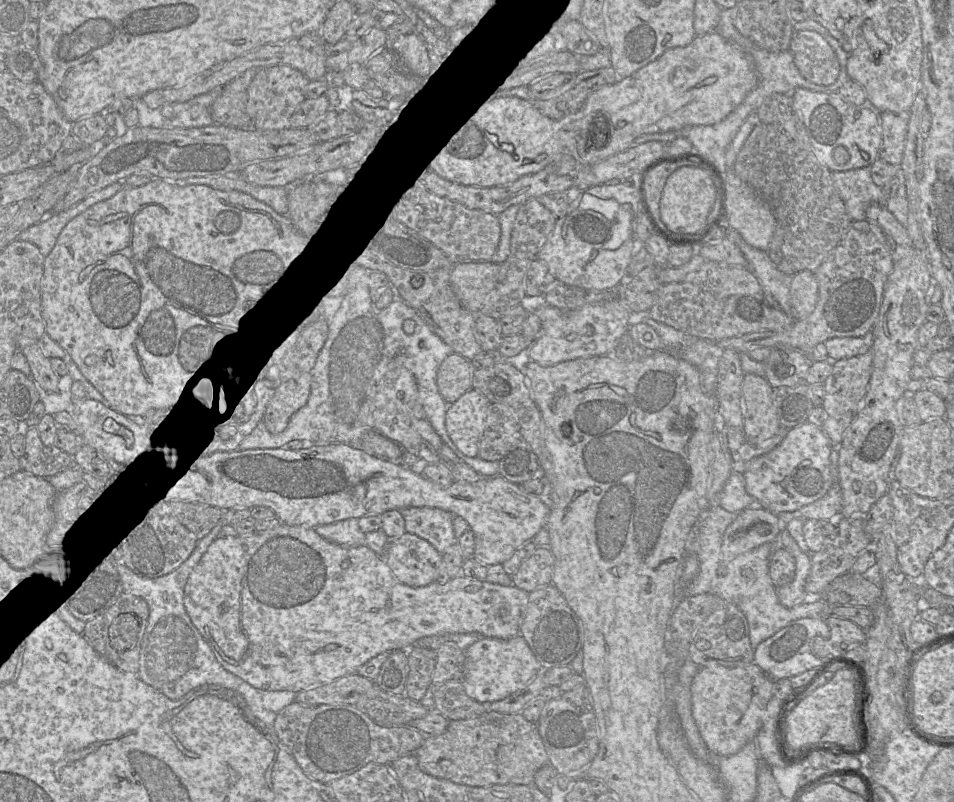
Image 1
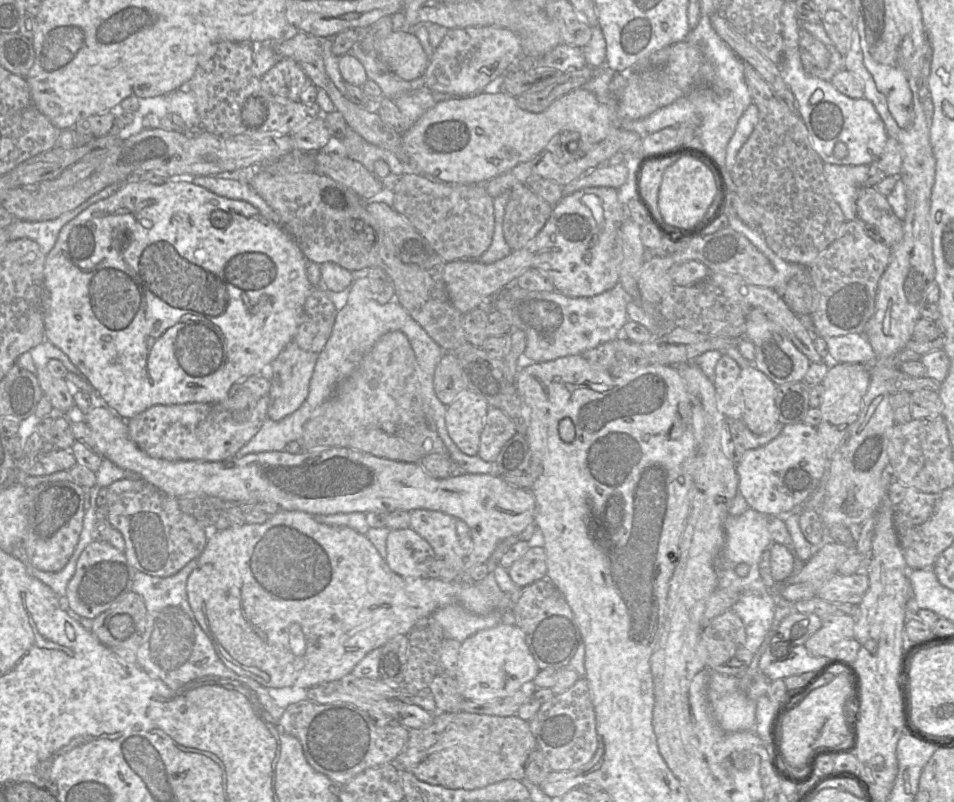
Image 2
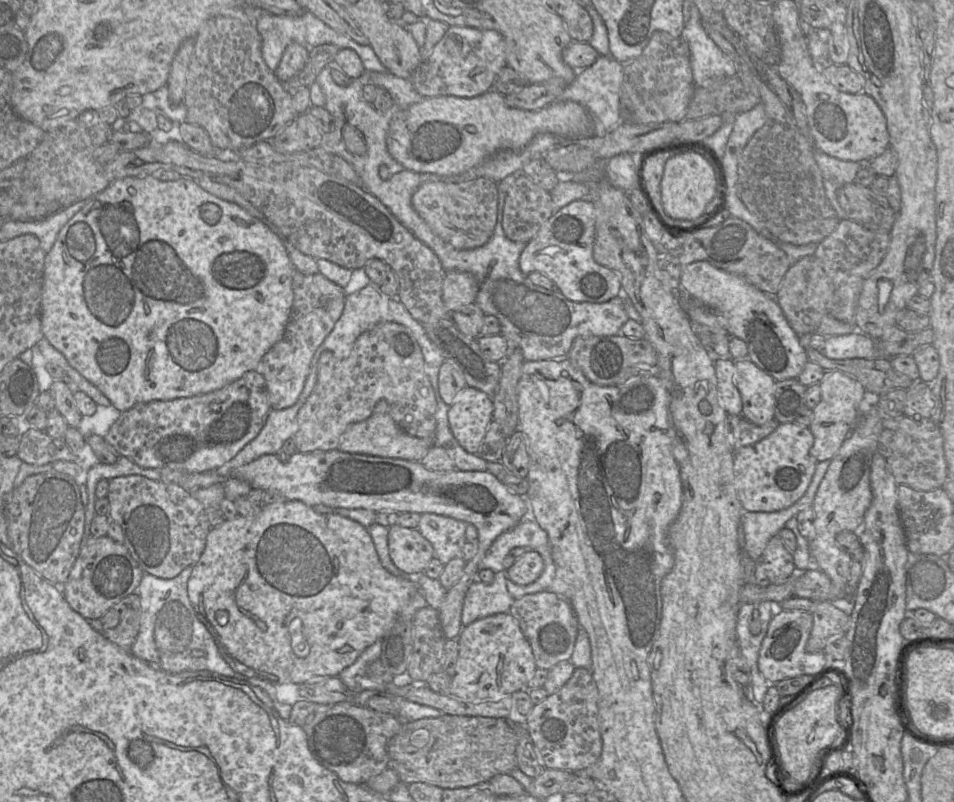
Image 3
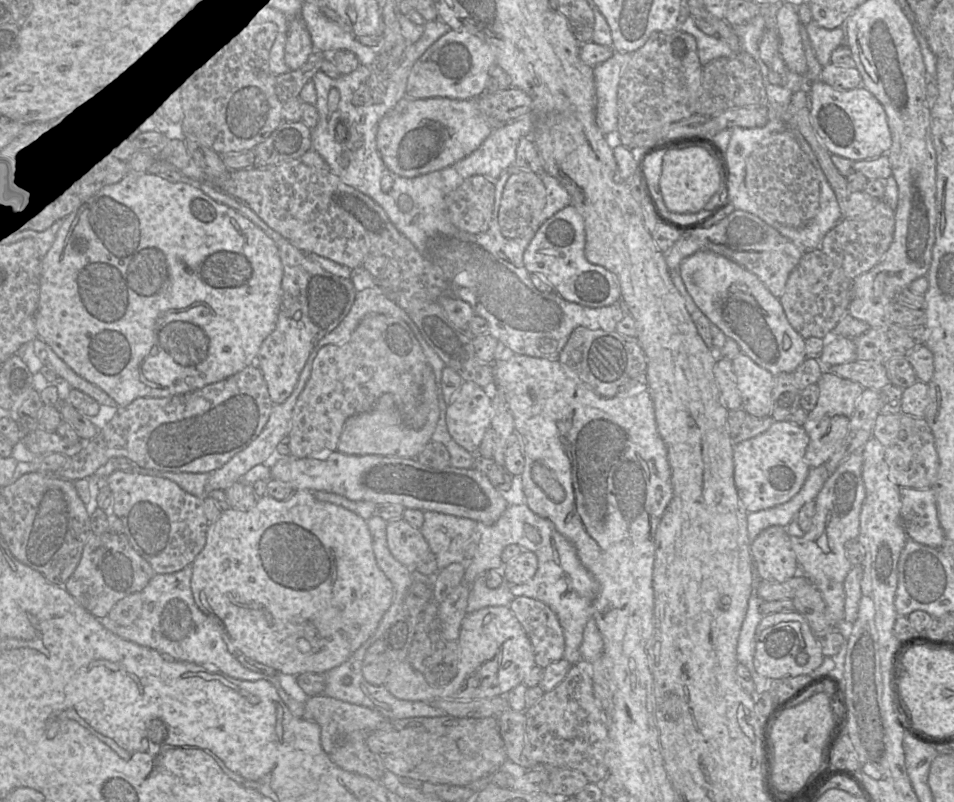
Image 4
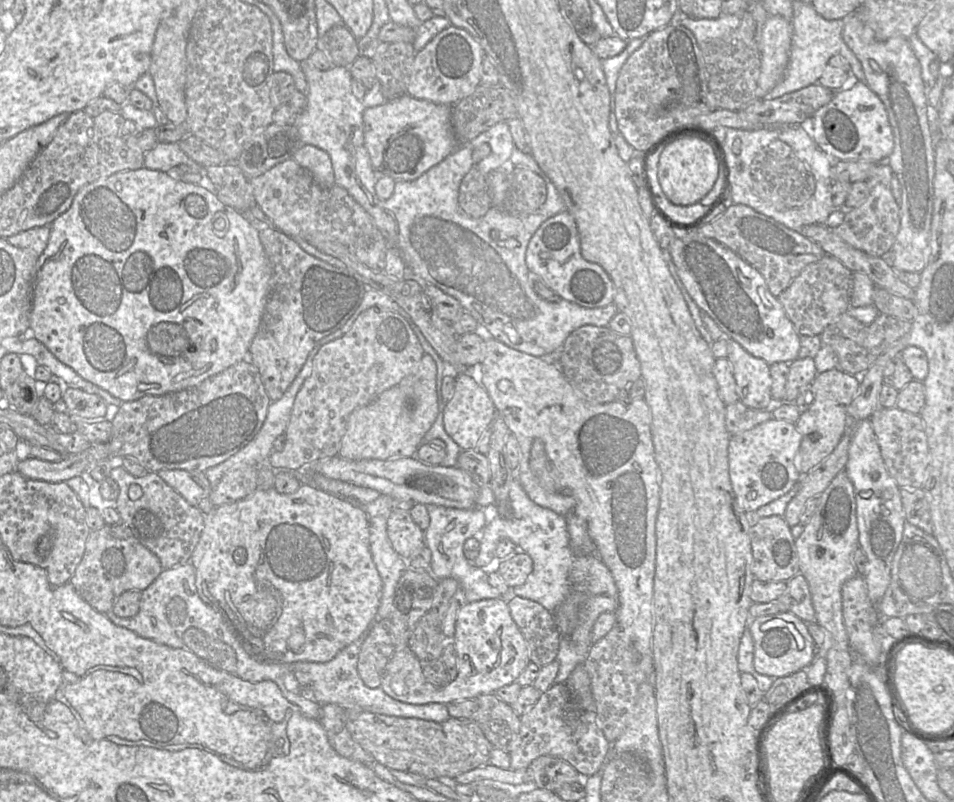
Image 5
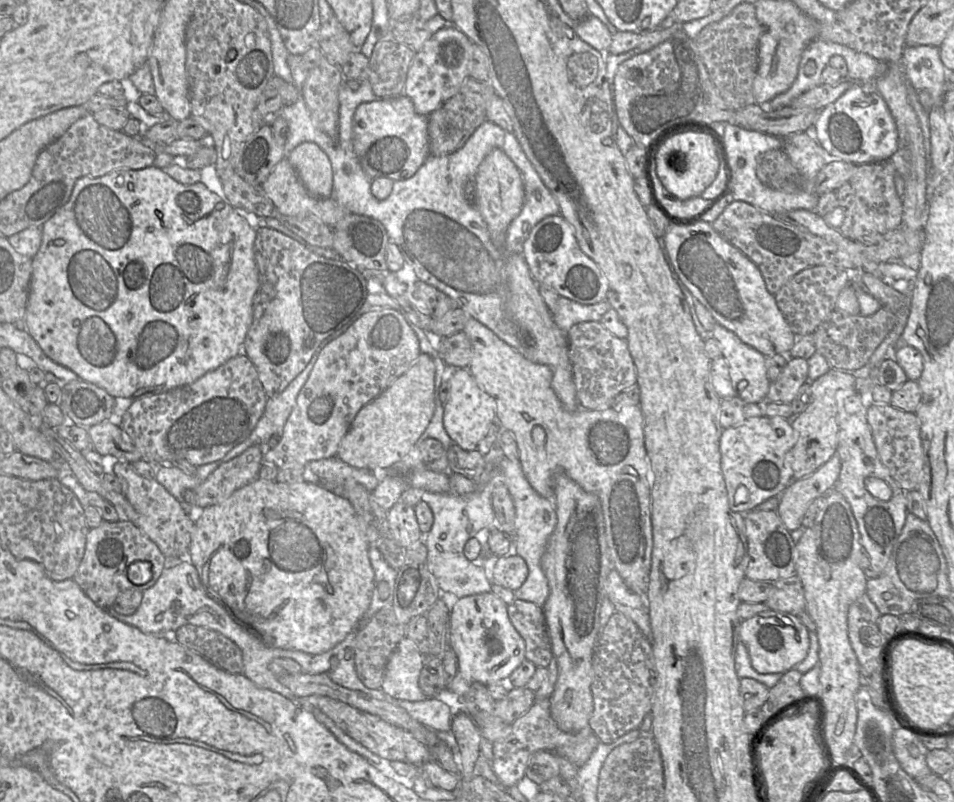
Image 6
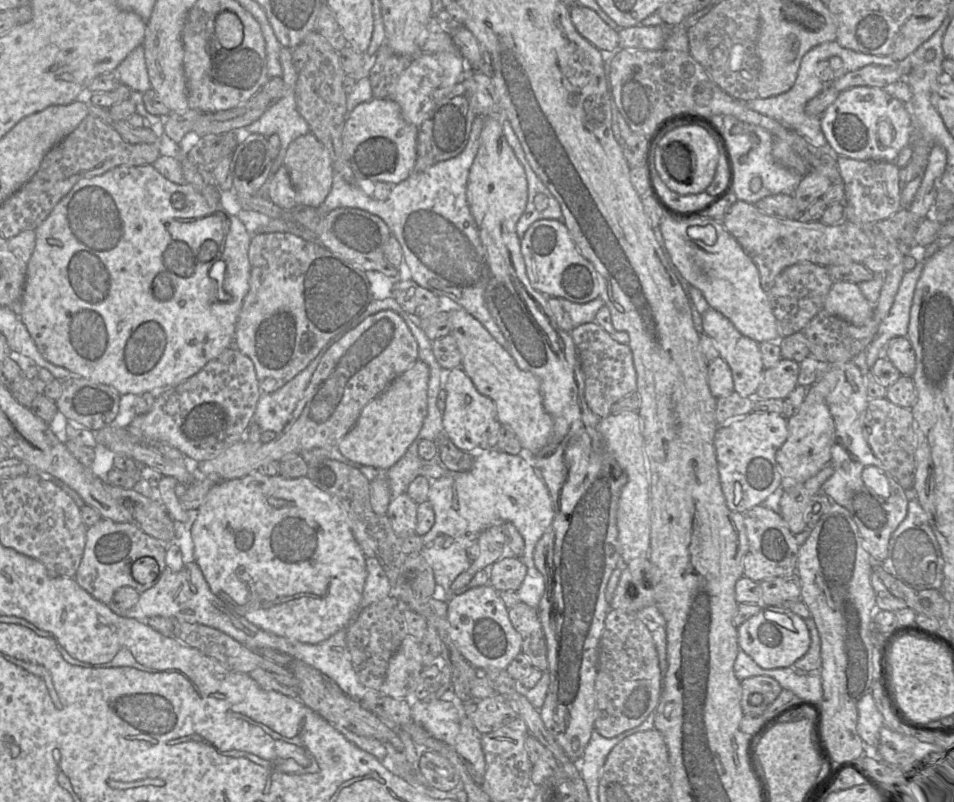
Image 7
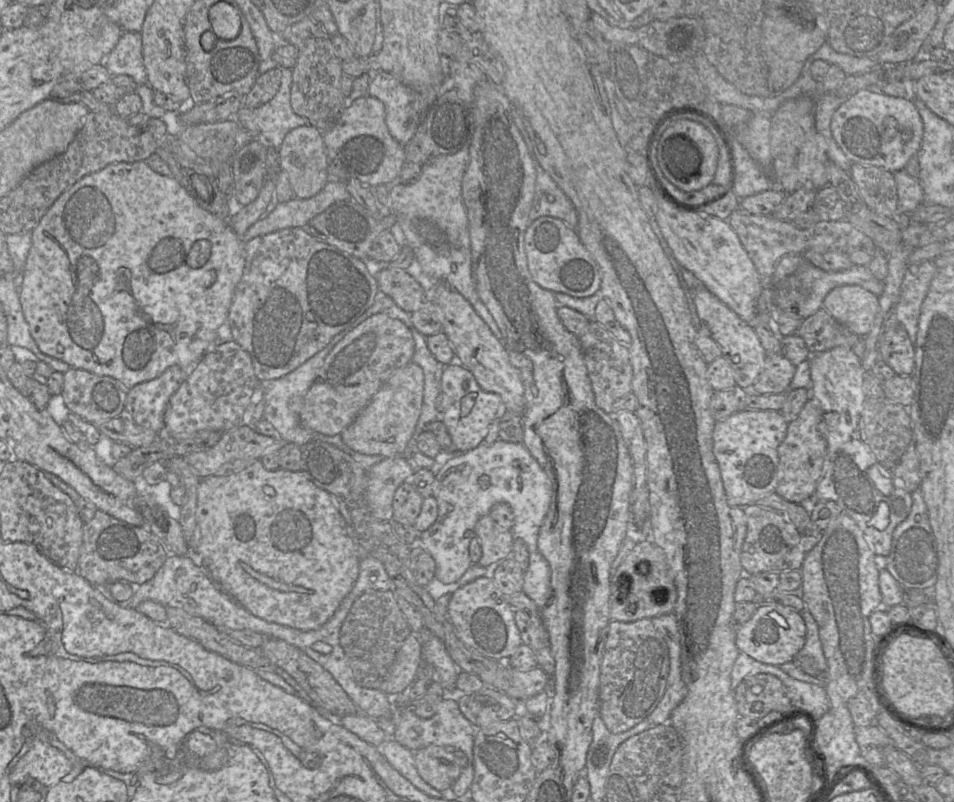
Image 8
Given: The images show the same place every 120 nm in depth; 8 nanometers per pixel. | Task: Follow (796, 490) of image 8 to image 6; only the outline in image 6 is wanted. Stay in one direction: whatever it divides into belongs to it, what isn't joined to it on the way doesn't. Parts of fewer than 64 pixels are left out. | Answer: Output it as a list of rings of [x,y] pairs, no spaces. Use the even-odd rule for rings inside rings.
[[[830,369],[815,381],[809,382],[812,391],[810,405],[803,412],[789,419],[796,432],[796,443],[787,454],[793,480],[809,476],[837,453],[838,424],[835,395],[840,389],[855,389],[856,387],[856,378],[850,371],[835,369]]]

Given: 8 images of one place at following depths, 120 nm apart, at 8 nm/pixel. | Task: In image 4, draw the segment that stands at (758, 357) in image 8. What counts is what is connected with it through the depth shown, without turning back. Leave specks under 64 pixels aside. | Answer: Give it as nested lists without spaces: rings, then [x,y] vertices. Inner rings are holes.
[[[742,352],[732,360],[732,370],[741,396],[741,408],[755,417],[771,416],[774,376]]]

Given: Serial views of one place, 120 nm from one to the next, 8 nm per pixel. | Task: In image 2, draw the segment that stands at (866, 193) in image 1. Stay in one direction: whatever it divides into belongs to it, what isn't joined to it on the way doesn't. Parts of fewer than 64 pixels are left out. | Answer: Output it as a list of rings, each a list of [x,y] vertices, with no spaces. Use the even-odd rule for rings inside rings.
[[[824,163],[824,176],[828,188],[840,206],[846,221],[856,219],[856,201],[860,190],[866,186],[869,165],[835,165]]]

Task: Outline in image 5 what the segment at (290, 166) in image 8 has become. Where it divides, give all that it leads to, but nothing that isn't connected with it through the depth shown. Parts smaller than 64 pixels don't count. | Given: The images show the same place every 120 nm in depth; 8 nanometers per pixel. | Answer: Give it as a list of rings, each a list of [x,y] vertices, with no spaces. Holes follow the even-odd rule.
[[[302,145],[292,159],[306,169],[320,186],[329,188],[335,185],[331,159],[324,150],[312,145]]]

